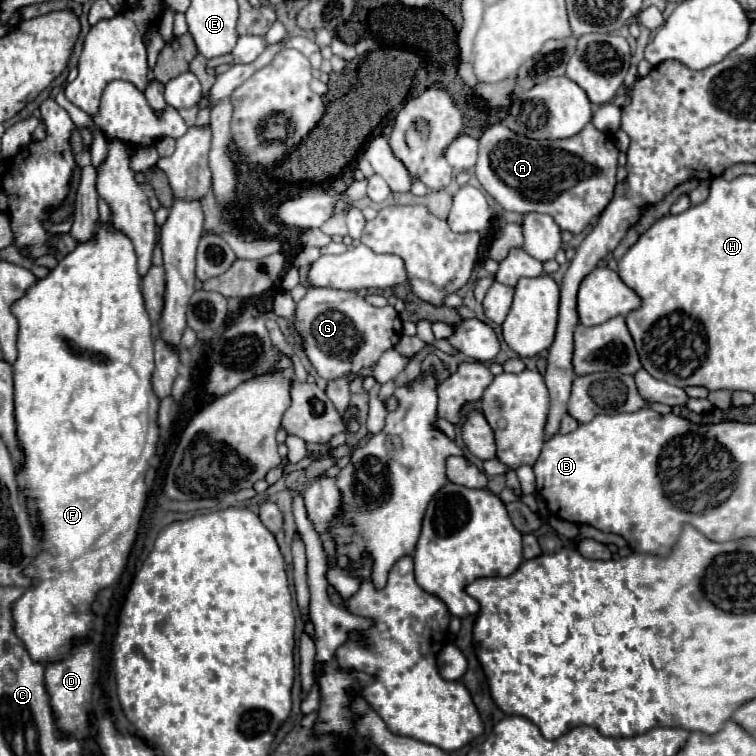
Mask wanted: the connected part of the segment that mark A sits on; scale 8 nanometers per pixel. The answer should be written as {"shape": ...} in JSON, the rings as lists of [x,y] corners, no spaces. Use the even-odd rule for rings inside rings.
{"shape":[[[587,124],[579,134],[565,140],[531,140],[513,134],[507,126],[489,126],[479,138],[479,158],[475,176],[481,186],[505,210],[527,214],[543,212],[553,216],[561,230],[583,232],[599,216],[615,190],[617,154],[611,136]],[[575,176],[583,176],[575,180]],[[561,186],[571,186],[561,192]]]}

